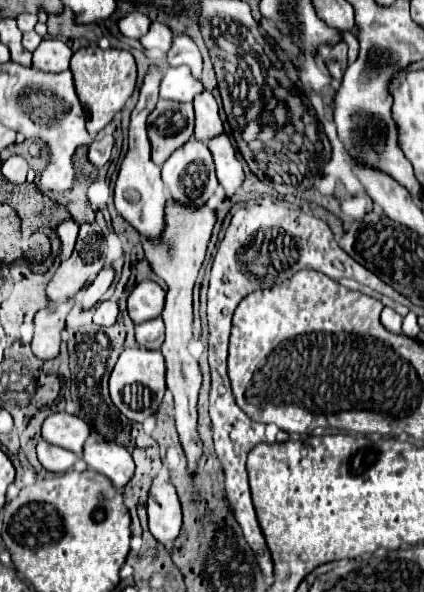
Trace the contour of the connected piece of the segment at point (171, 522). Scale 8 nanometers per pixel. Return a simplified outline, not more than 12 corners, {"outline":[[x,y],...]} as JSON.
{"outline":[[171,480],[151,484],[151,534],[171,546],[181,502]]}

